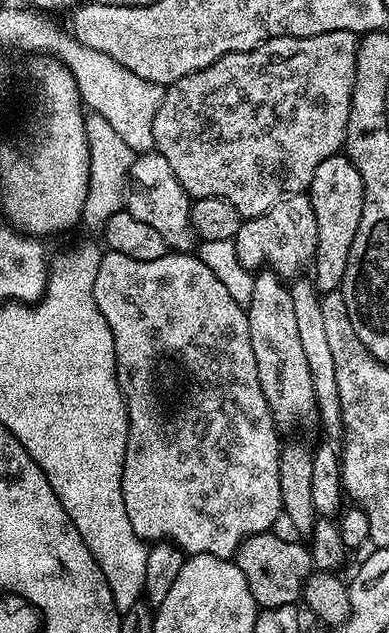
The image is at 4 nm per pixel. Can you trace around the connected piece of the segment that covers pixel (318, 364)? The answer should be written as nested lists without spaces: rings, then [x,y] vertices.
[[[301,280],[294,281],[290,290],[295,309],[295,320],[298,321],[299,340],[302,341],[303,352],[306,353],[312,387],[315,389],[317,420],[320,420],[327,436],[325,438],[327,445],[340,453],[341,444],[344,442],[342,402],[339,400],[339,388],[335,381],[335,360],[332,359],[331,348],[328,347],[328,339],[324,329],[321,298],[310,281],[309,283],[299,281]]]

